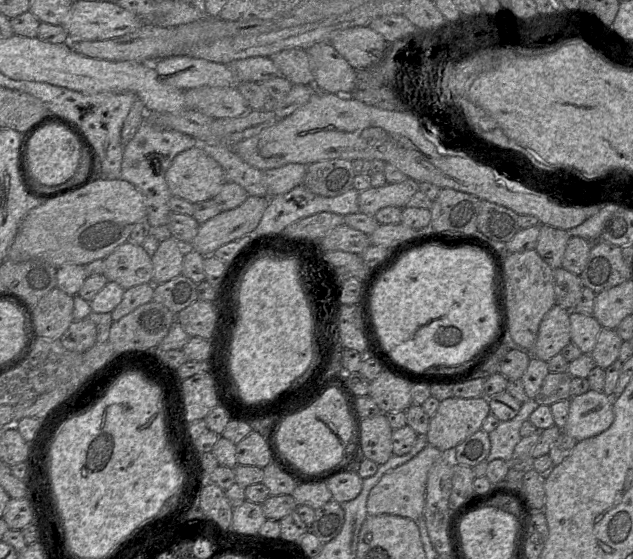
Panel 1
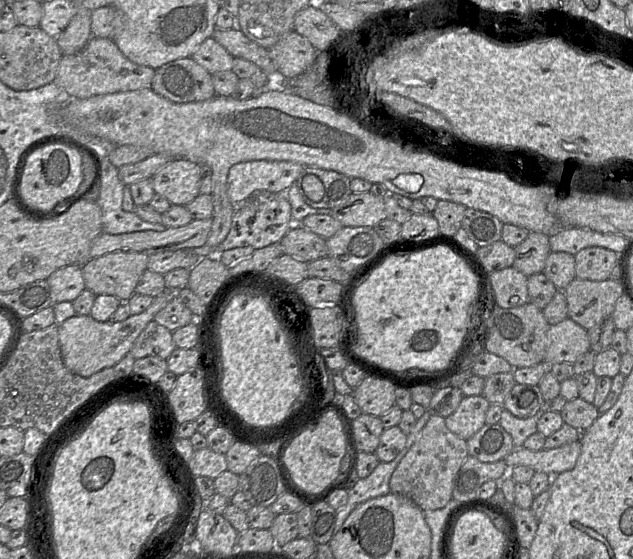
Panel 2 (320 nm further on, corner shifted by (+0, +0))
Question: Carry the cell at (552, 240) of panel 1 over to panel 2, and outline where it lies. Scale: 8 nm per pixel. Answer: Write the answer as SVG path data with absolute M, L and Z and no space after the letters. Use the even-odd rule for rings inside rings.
M530 232L527 238L514 249L513 267L527 277L541 273L551 252L549 236L540 232Z

